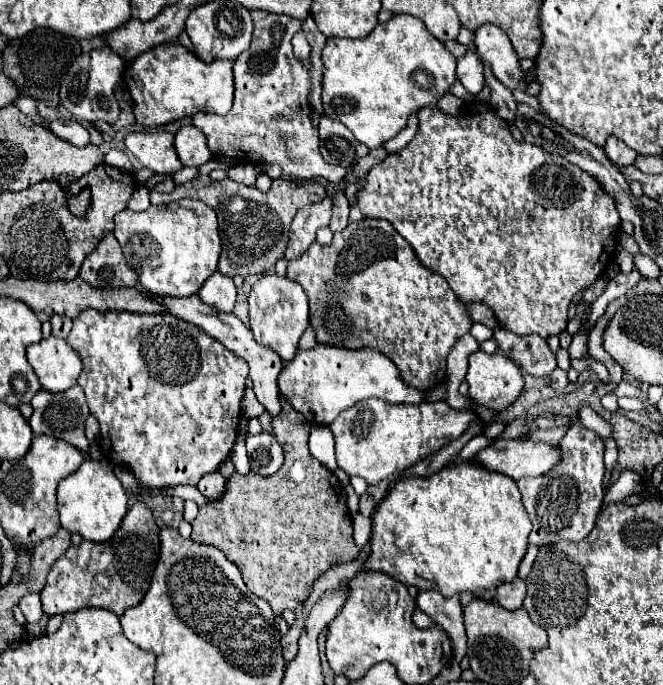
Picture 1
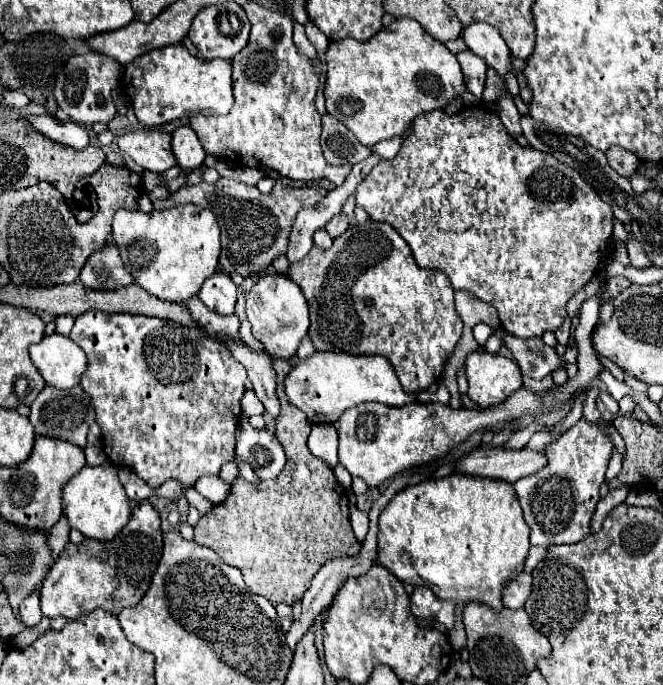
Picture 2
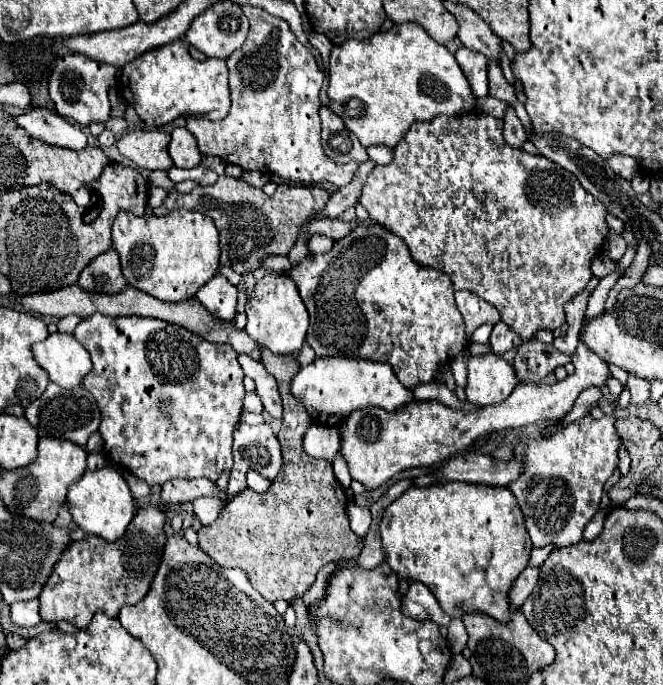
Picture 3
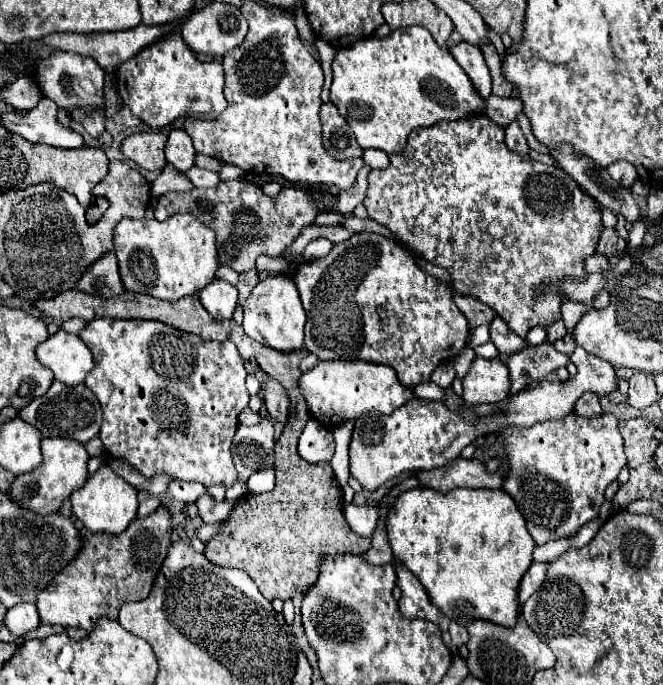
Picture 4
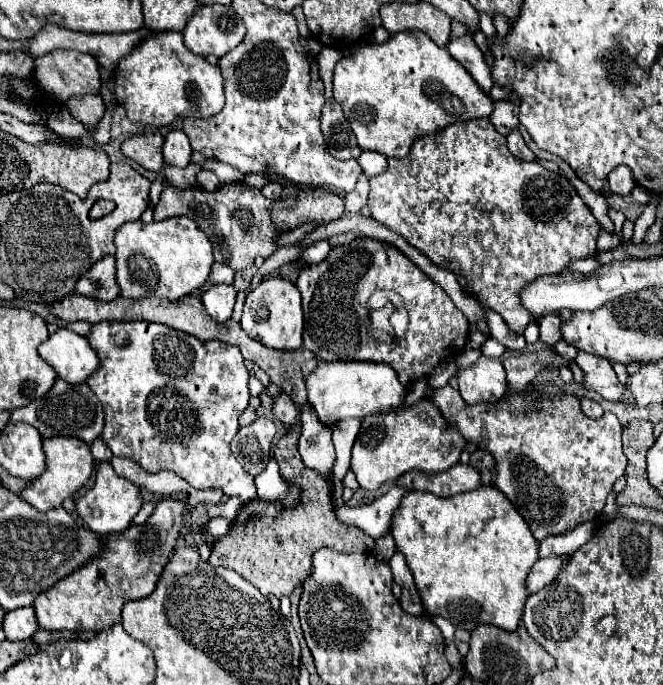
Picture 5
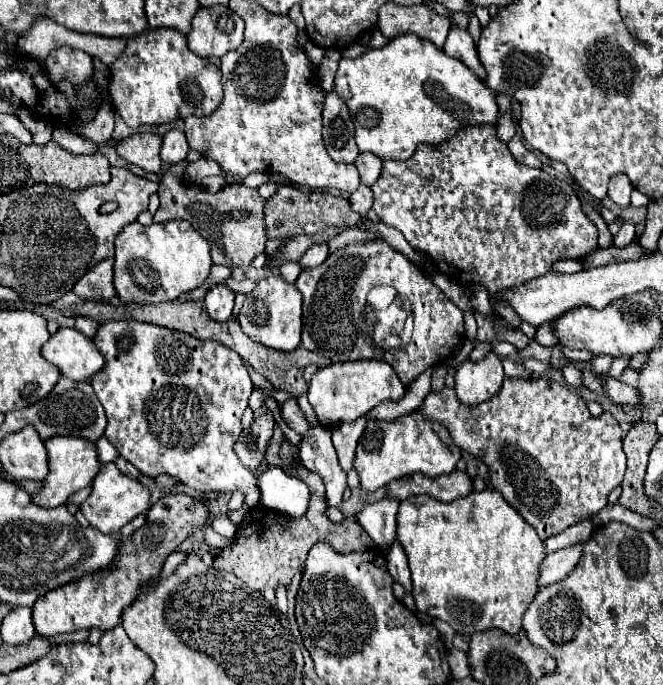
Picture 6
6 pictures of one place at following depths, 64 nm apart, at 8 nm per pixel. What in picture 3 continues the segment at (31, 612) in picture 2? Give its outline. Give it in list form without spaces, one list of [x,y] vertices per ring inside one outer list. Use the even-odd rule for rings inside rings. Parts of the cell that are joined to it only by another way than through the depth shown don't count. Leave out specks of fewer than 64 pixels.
[[[38,598],[28,602],[16,602],[12,604],[12,622],[16,626],[36,626],[42,618],[38,612]]]

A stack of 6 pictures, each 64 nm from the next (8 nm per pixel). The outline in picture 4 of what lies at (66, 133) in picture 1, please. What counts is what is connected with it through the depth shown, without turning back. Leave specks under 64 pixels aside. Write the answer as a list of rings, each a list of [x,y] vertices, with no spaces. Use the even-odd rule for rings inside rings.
[[[42,98],[38,106],[28,110],[26,114],[2,114],[2,122],[6,124],[6,130],[24,136],[28,142],[44,142],[58,148],[84,146],[84,138],[78,132],[58,122],[58,110],[54,108],[54,102],[50,98]]]

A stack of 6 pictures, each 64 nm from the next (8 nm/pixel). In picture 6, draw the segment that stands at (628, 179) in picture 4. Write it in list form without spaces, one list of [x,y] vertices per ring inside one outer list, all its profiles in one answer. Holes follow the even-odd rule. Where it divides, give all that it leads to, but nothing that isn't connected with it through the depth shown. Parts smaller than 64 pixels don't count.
[[[620,174],[620,176],[614,176],[610,180],[610,186],[608,186],[608,196],[612,198],[614,204],[618,206],[628,206],[630,204],[630,194],[632,194],[632,184],[630,184],[630,178],[626,174]]]

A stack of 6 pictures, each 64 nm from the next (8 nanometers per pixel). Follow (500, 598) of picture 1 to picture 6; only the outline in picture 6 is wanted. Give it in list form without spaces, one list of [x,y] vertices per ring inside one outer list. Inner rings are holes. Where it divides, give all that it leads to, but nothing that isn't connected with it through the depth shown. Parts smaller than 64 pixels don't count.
[[[582,544],[570,546],[566,550],[558,550],[552,554],[546,554],[546,558],[540,564],[540,574],[538,574],[538,586],[550,586],[562,578],[566,578],[574,566],[578,564],[582,556]]]

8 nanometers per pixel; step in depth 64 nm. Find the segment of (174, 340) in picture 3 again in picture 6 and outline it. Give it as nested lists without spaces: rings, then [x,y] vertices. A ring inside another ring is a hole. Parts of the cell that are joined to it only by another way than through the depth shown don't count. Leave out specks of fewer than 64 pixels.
[[[110,320],[110,322],[104,322],[104,324],[100,324],[100,328],[94,334],[92,342],[100,350],[100,354],[104,356],[106,362],[104,362],[104,368],[92,376],[90,384],[92,384],[98,400],[102,402],[102,406],[106,410],[108,426],[106,426],[104,436],[116,446],[116,450],[118,450],[118,454],[122,458],[126,458],[128,462],[132,462],[148,478],[156,478],[158,474],[170,474],[170,476],[178,478],[180,482],[184,482],[186,486],[194,488],[196,492],[212,492],[212,490],[216,490],[216,492],[238,492],[238,490],[242,490],[244,496],[246,496],[244,502],[250,508],[254,508],[260,502],[260,490],[256,486],[254,474],[240,464],[238,456],[232,450],[232,446],[238,442],[240,432],[242,432],[240,418],[242,418],[244,410],[248,408],[248,398],[250,398],[250,394],[254,390],[254,386],[250,382],[250,376],[248,376],[248,370],[246,370],[246,364],[244,364],[244,360],[234,350],[222,346],[220,342],[198,340],[198,338],[186,334],[186,332],[178,332],[178,330],[170,330],[170,328],[164,328],[164,326],[146,324],[146,322],[138,322],[138,320]]]

